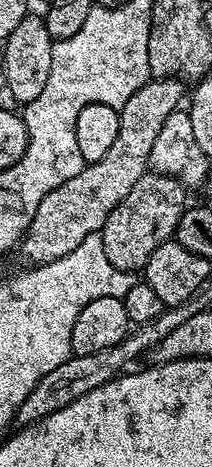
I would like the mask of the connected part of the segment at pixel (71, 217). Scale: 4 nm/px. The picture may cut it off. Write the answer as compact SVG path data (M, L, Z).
M157 77L152 81L146 81L121 106L119 109L121 113L119 137L115 137L111 149L107 149L107 153L100 161L88 164L79 173L75 173L75 177L71 177L71 181L63 181L63 185L59 185L59 189L47 193L47 197L43 197L27 232L28 242L33 242L35 250L42 251L45 257L57 258L78 247L89 235L100 233L107 217L111 217L115 205L119 205L119 201L123 201L123 197L127 197L127 193L131 193L131 189L135 189L135 185L146 178L145 171L147 172L149 167L151 145L155 145L155 137L159 137L159 129L163 129L163 121L167 121L167 117L172 111L178 110L180 103L177 102L181 99L181 87L182 84L178 80Z

